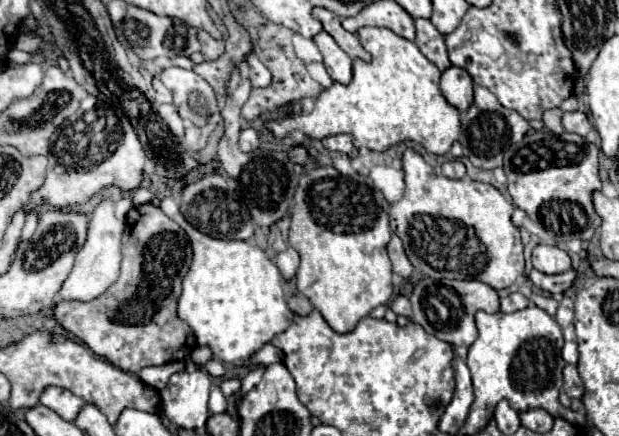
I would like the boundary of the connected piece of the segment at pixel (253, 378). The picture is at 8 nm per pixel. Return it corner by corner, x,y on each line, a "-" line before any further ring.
259,365
256,369
251,370
242,380
241,380
241,390
240,396
235,399
235,405
237,406
242,398
251,390
255,385
261,381
263,373
265,372
266,367

